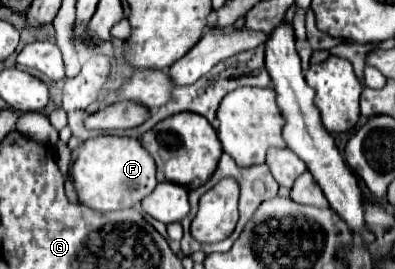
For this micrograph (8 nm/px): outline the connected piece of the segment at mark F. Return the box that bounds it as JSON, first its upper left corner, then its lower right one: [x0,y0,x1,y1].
[69,135,157,213]

